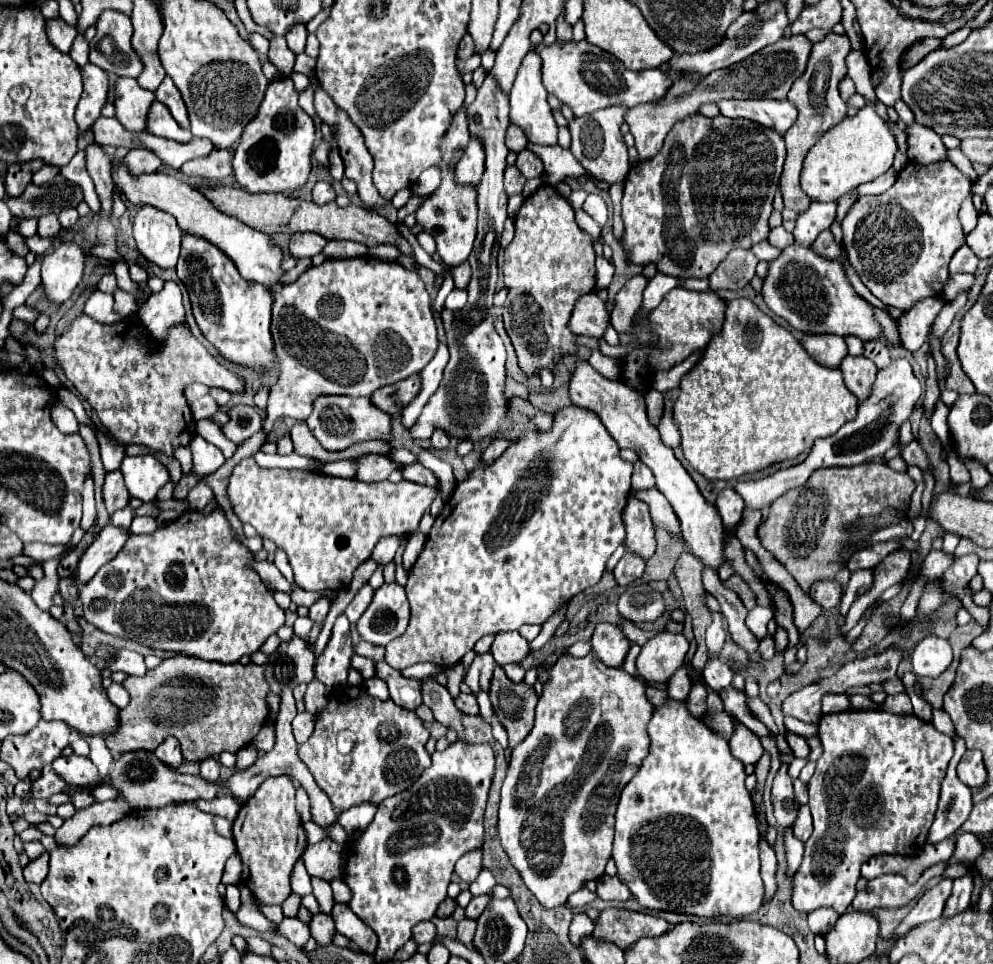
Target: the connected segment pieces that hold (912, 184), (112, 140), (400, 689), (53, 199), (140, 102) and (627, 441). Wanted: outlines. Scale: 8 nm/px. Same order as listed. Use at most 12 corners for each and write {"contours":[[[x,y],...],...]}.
{"contours":[[[909,163],[841,221],[875,297],[941,297],[971,179]],[[115,117],[93,123],[95,141],[101,145],[139,149],[131,133]],[[385,661],[375,677],[389,685],[391,699],[403,709],[421,705],[423,679],[405,679]],[[63,177],[47,187],[27,185],[5,197],[19,219],[61,213],[83,201],[81,187]],[[137,79],[115,81],[115,117],[133,131],[145,129],[151,91]],[[577,361],[571,401],[633,449],[687,553],[727,561],[721,517],[649,423],[643,395]]]}

